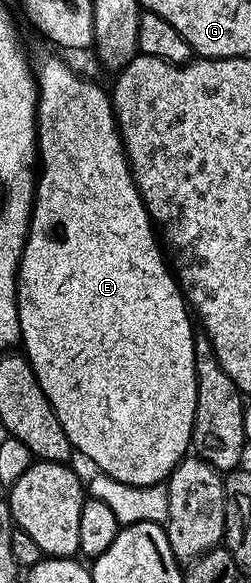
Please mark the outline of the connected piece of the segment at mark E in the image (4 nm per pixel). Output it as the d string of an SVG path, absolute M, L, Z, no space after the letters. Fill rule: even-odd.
M45 58L42 60L41 67L36 67L35 70L35 81L37 83L37 153L39 155L39 173L35 178L33 211L29 217L29 231L25 237L25 247L21 253L21 263L17 269L17 315L19 316L19 328L21 329L20 345L23 347L23 353L28 358L31 368L39 380L39 388L43 388L43 392L55 412L55 416L59 416L59 424L63 424L63 432L67 432L69 442L73 445L74 451L78 455L82 454L83 457L90 458L97 465L96 469L100 473L111 476L117 483L122 482L128 486L155 486L164 483L171 471L181 463L181 459L190 453L193 441L195 388L197 387L197 381L195 380L195 356L193 355L195 331L193 331L194 323L191 321L191 310L185 301L185 295L181 293L181 288L176 277L174 277L170 267L167 265L167 258L163 253L162 247L159 245L159 238L155 233L153 221L149 218L147 208L143 204L140 192L137 190L129 162L125 158L125 145L121 143L121 132L117 129L117 117L113 115L113 103L110 95L106 91L104 94L95 83L88 82L85 78L80 78L67 63L60 62L57 58Z

